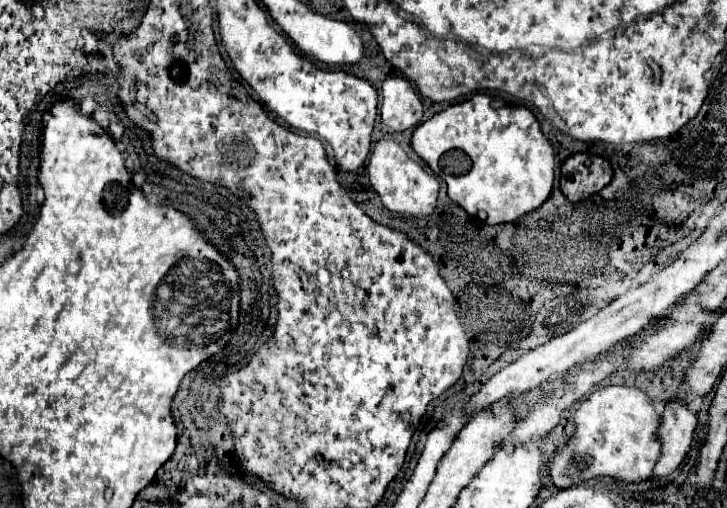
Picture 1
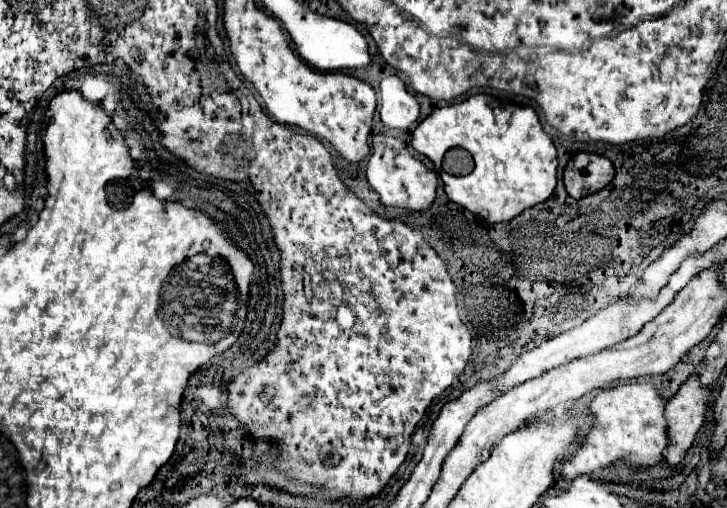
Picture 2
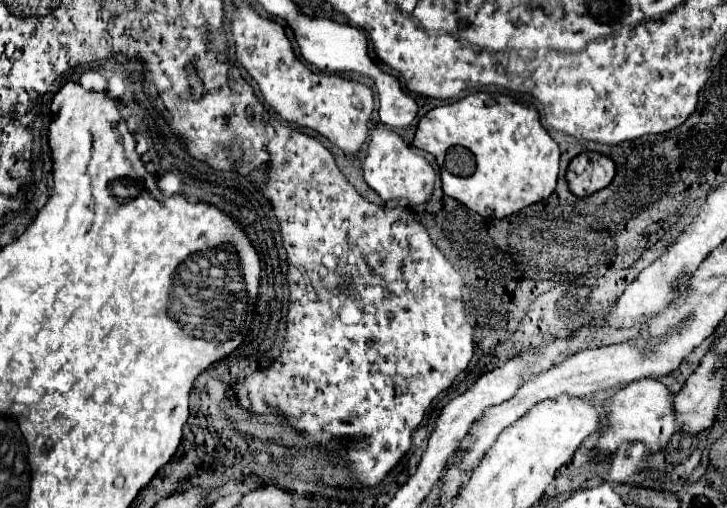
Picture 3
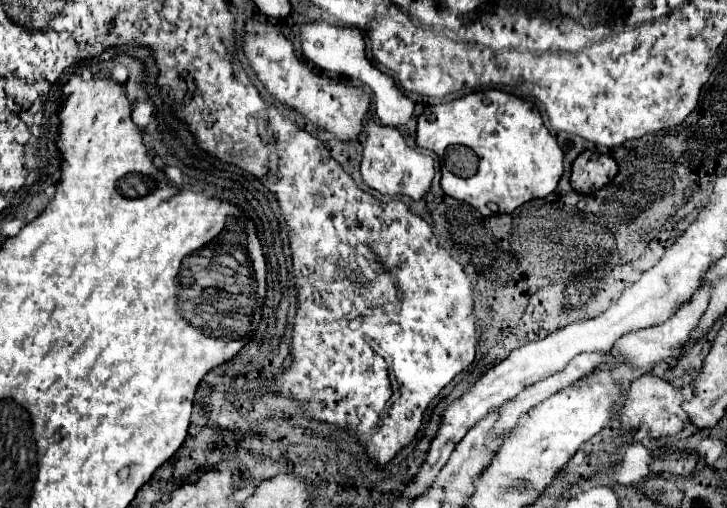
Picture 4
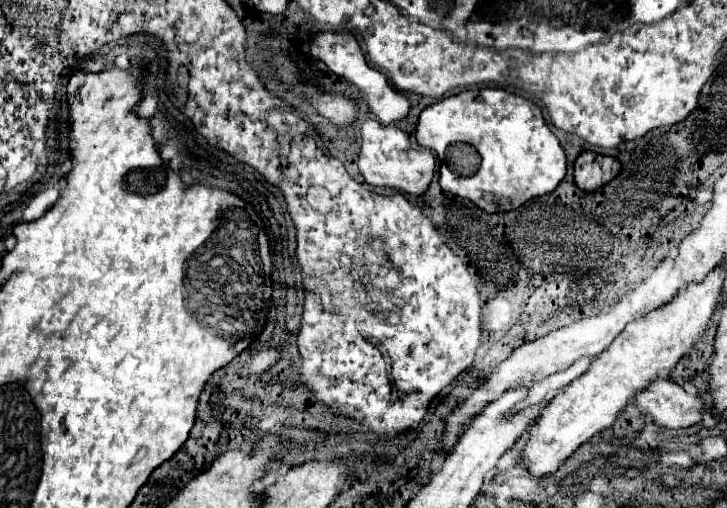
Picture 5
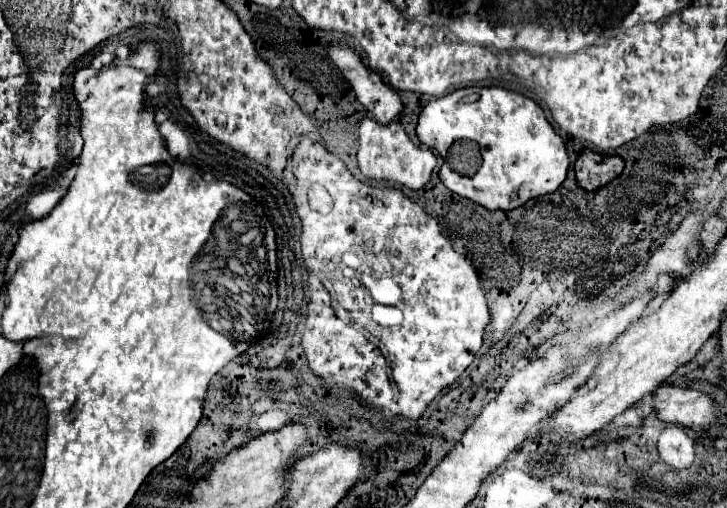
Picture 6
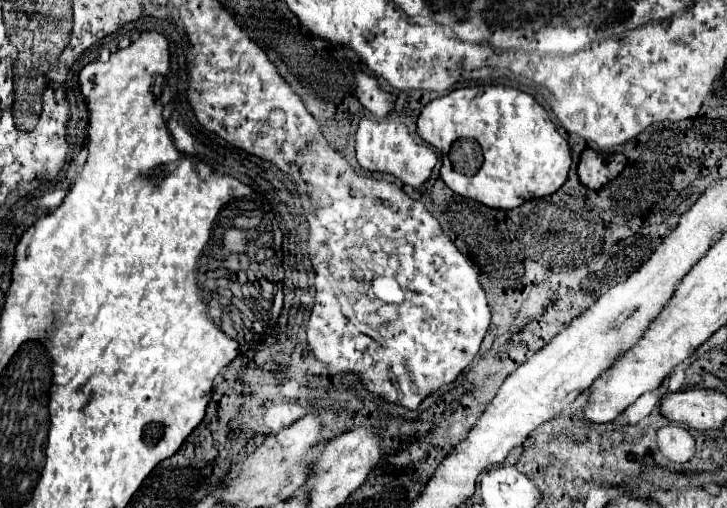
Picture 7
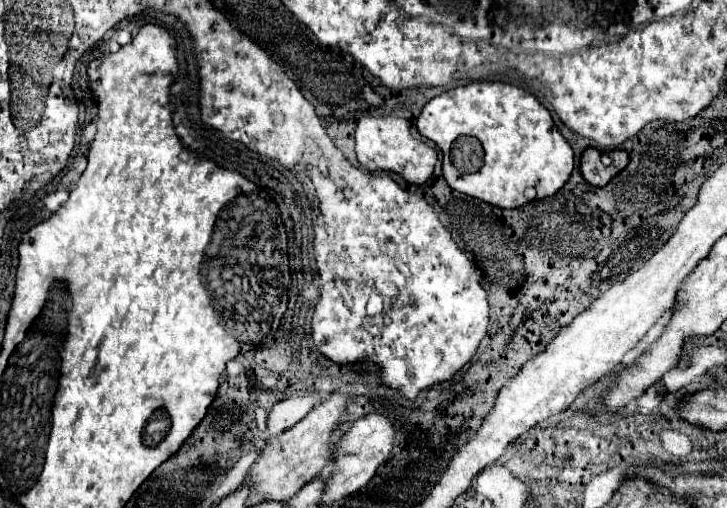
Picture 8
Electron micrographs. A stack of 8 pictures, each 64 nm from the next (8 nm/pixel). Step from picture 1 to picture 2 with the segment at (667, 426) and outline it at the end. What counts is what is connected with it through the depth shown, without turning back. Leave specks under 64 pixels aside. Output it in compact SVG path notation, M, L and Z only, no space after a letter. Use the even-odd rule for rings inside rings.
M692 374L676 396L666 404L664 416L668 418L668 448L664 456L666 466L678 466L686 450L692 446L698 428L704 424L710 388L702 388L696 374Z

